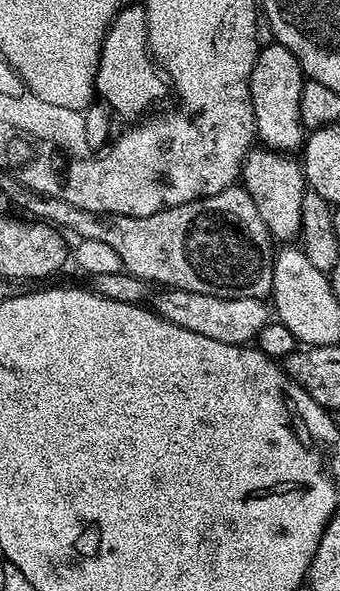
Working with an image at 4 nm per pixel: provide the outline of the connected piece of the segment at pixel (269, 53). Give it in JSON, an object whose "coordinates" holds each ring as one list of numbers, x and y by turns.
{"coordinates":[[278,43,260,48,253,63,249,91,255,116,255,136,266,148,288,155,302,150,305,144,305,130,301,123,301,87,304,80,303,69,293,51]]}

